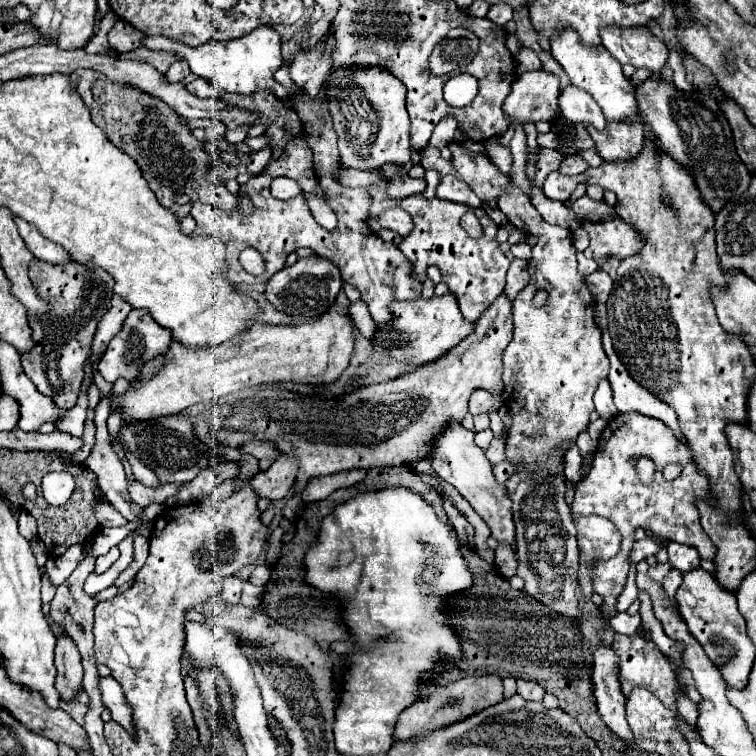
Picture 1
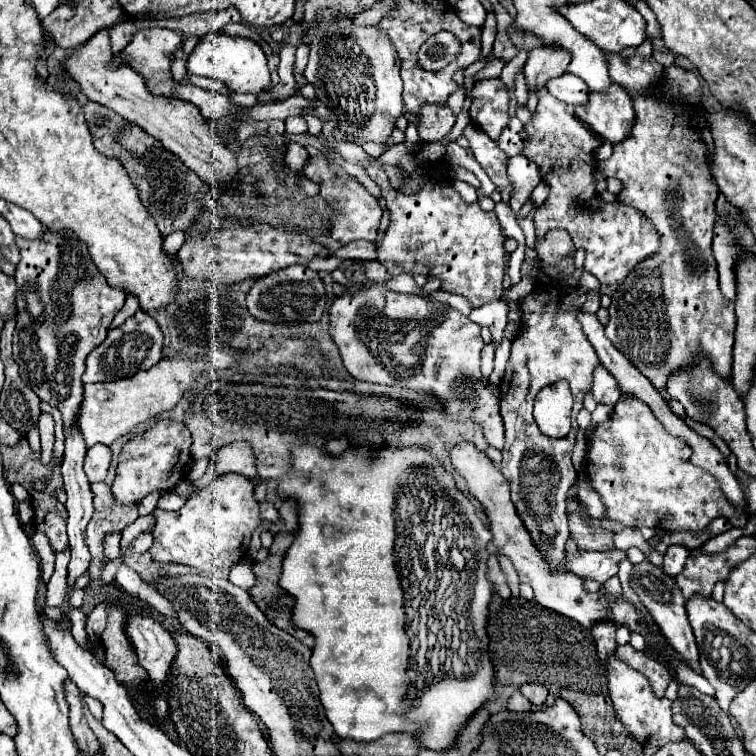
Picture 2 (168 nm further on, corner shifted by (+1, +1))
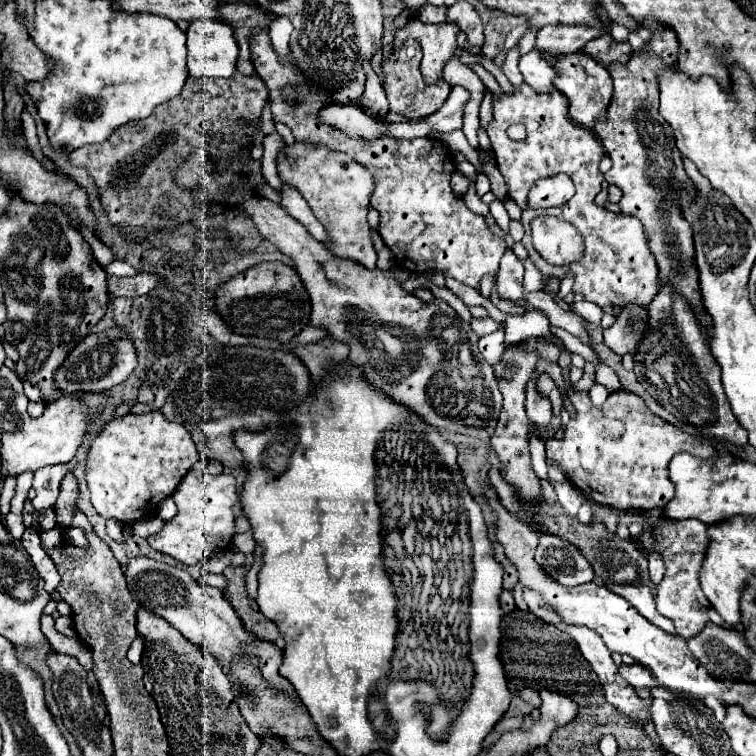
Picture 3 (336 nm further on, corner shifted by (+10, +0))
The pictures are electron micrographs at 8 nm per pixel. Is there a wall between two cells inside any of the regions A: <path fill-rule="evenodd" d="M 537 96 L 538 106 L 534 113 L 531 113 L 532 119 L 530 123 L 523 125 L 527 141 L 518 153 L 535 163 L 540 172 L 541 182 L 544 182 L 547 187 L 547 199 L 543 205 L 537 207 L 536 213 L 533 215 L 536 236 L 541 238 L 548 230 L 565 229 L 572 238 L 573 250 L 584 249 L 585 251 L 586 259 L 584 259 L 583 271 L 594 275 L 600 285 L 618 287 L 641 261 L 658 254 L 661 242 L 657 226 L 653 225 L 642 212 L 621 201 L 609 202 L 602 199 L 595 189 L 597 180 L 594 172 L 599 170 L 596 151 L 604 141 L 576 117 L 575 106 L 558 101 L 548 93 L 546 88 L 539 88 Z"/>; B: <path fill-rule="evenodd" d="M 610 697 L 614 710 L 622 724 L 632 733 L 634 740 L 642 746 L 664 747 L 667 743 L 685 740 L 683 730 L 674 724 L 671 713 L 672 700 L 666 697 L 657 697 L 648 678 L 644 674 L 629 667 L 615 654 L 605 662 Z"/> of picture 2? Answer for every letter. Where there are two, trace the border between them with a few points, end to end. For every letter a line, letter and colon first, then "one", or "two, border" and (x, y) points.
A: one
B: one

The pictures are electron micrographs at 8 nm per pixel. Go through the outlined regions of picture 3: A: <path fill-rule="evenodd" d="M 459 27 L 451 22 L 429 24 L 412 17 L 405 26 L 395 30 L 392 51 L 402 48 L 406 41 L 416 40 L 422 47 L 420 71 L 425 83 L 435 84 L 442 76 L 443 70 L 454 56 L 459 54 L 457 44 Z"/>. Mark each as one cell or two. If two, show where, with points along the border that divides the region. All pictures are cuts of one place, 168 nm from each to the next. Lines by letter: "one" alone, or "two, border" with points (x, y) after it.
A: one

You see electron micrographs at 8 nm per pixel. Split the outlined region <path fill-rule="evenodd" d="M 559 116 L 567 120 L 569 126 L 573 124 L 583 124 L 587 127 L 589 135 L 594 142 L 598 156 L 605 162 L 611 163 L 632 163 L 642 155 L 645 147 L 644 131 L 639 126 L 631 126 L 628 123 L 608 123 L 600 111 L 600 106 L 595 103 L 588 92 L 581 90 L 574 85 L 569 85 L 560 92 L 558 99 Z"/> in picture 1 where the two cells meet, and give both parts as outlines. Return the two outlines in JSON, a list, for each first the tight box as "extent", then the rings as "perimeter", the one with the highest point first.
[{"extent":[558,85,608,131],"perimeter":[[[569,85],[560,92],[558,106],[559,116],[561,120],[567,120],[567,125],[583,124],[595,128],[595,131],[606,131],[608,121],[588,92]]]},{"extent":[587,123,645,163],"perimeter":[[[607,123],[606,131],[587,126],[598,156],[605,162],[632,163],[645,147],[644,131],[628,123]]]}]

